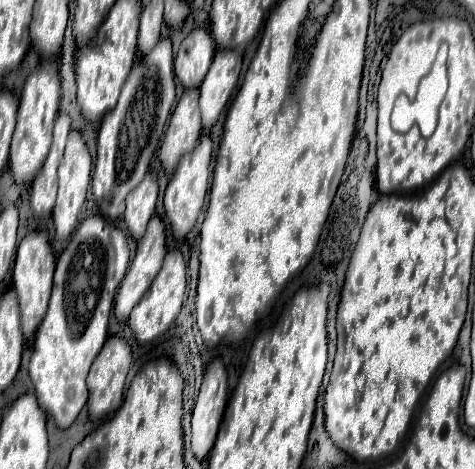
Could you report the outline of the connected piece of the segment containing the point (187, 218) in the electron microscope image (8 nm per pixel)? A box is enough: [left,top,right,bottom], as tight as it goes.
[164,135,212,239]

